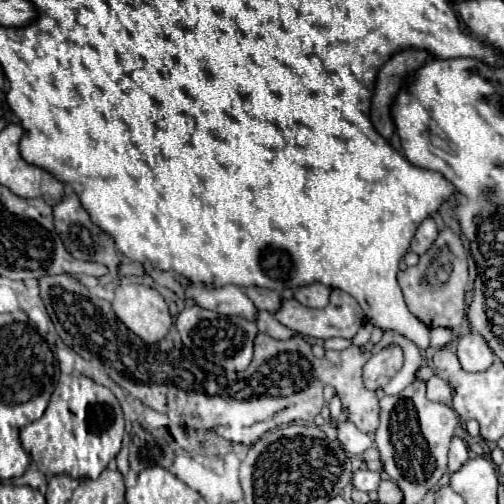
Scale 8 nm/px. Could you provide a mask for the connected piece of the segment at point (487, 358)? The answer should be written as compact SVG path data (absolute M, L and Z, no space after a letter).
M475 333L459 339L457 357L465 371L485 371L495 361L495 355L487 347L487 341Z

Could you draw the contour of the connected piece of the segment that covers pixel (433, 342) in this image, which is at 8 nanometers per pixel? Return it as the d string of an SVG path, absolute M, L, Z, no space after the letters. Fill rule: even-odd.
M432 328L430 331L430 346L442 348L454 337L452 330L446 328Z

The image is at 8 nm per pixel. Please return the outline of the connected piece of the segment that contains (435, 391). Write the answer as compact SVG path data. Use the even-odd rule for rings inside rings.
M433 375L427 381L427 397L431 401L439 401L439 403L447 403L451 399L451 387L437 375Z

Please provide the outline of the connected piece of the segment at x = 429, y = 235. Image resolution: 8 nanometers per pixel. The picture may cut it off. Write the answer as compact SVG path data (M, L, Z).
M427 217L419 225L419 229L417 229L417 233L415 233L413 241L411 241L411 251L421 255L423 251L427 251L427 247L431 247L431 243L435 241L435 235L437 235L437 225L435 225L435 221L431 217Z

